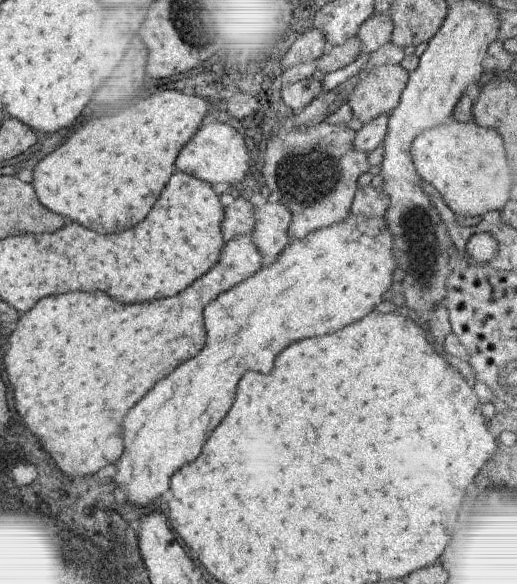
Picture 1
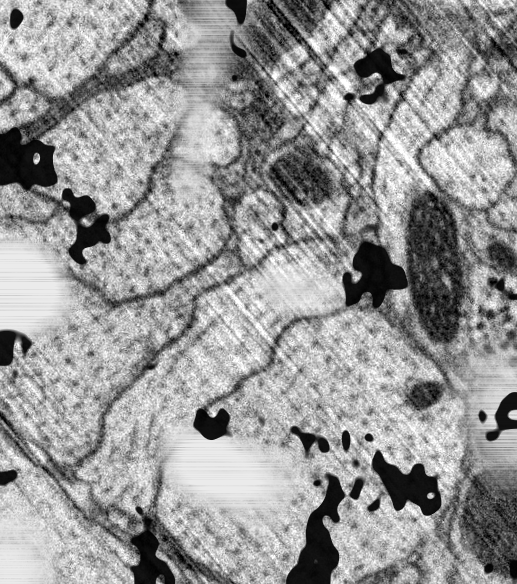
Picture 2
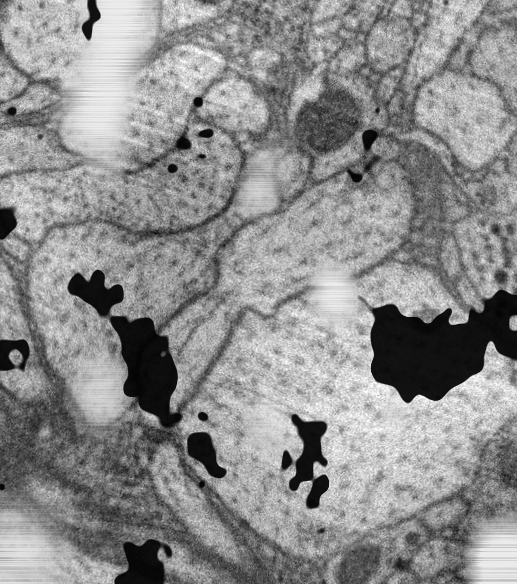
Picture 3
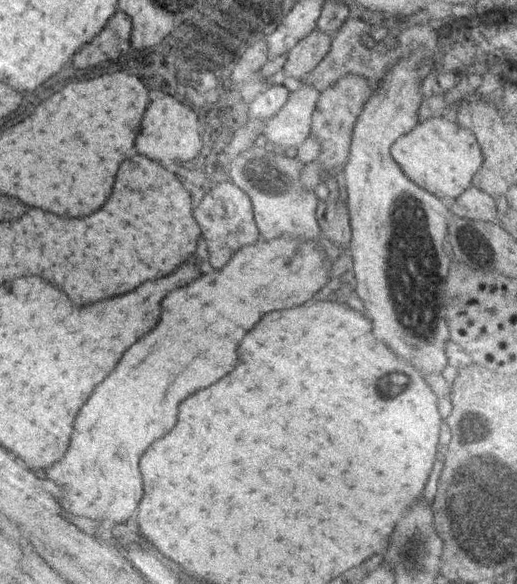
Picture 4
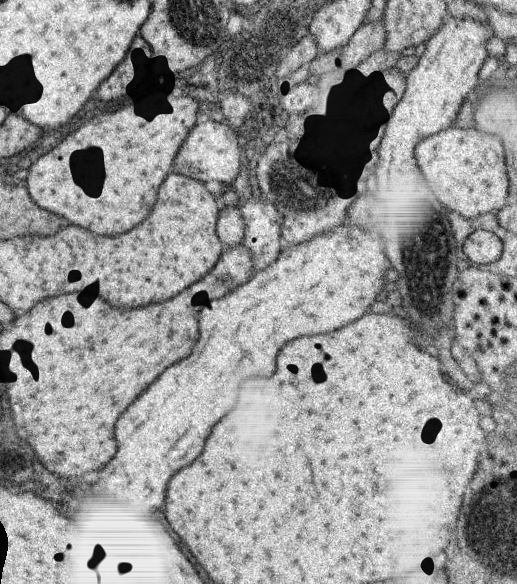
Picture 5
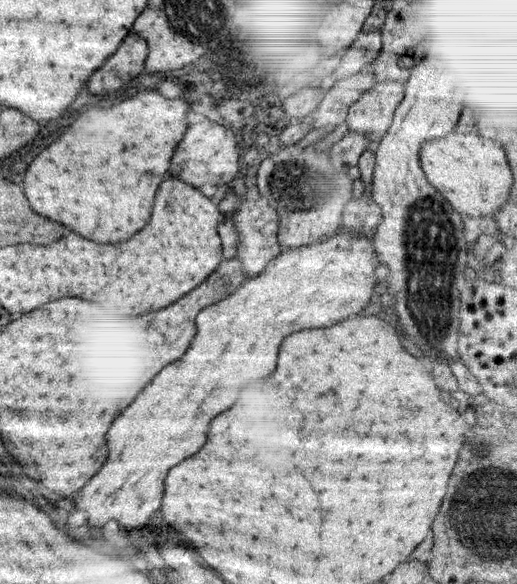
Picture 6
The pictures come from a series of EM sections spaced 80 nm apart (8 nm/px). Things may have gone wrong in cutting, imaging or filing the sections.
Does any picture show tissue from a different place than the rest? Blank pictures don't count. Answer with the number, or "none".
none

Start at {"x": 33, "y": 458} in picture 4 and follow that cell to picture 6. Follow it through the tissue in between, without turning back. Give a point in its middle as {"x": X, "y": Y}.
{"x": 59, "y": 372}

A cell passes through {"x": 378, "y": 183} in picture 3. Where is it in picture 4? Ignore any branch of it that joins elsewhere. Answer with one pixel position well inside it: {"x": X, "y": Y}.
{"x": 196, "y": 342}

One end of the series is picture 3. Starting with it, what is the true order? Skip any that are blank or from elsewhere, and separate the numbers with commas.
3, 1, 5, 6, 2, 4

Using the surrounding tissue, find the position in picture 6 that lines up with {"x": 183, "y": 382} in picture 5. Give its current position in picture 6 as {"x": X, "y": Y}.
{"x": 185, "y": 381}

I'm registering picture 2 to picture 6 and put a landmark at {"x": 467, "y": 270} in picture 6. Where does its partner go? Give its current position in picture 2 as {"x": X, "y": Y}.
{"x": 467, "y": 253}

